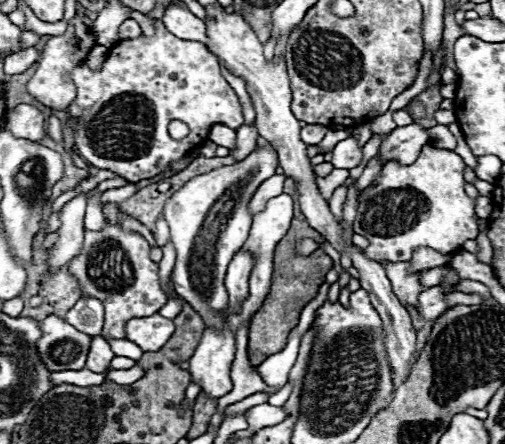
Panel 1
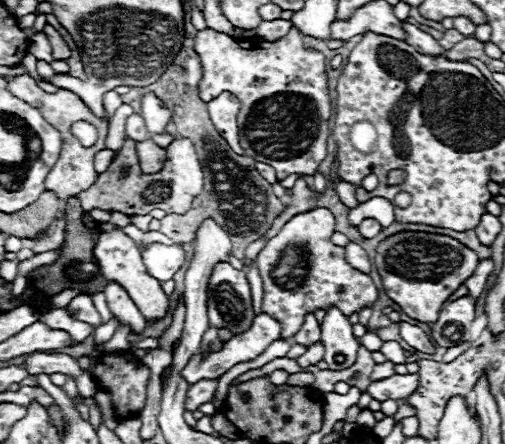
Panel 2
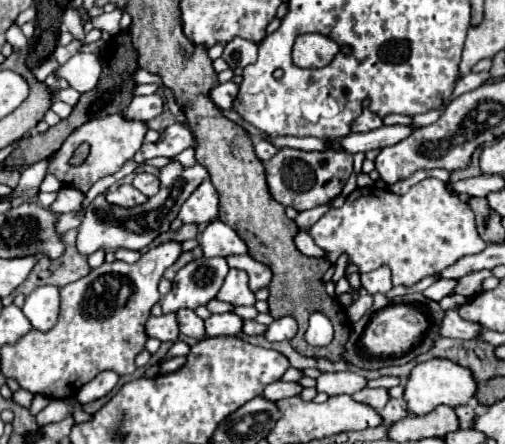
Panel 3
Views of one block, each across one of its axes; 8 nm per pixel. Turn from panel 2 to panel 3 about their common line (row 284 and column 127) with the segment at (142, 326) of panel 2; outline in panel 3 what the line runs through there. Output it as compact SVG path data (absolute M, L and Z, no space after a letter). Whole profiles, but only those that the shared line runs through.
M150 94L150 96L134 96L130 106L122 114L128 120L148 122L158 114L162 114L162 110L164 110L164 98L160 94Z

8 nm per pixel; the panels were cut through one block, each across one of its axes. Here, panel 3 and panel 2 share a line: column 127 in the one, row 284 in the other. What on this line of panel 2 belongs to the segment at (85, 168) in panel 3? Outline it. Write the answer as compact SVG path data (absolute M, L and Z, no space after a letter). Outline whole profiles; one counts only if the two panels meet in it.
M122 230L102 232L100 242L94 248L94 256L98 260L102 276L106 280L112 280L112 282L120 284L128 292L128 296L132 296L134 304L140 308L140 312L144 314L146 320L162 320L168 314L168 304L170 304L168 296L164 294L162 284L156 278L148 276L146 266L142 262L142 252L130 236L126 236Z

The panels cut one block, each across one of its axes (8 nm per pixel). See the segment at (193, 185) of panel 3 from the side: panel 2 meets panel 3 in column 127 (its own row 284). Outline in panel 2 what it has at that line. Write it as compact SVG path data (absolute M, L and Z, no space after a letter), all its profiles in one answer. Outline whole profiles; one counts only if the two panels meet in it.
M228 262L216 264L216 268L212 270L212 276L210 276L210 284L208 284L208 298L210 298L208 324L212 328L228 328L232 332L232 336L236 336L236 334L244 332L244 328L252 326L252 320L256 318L256 314L252 308L250 284L242 270L232 268Z

